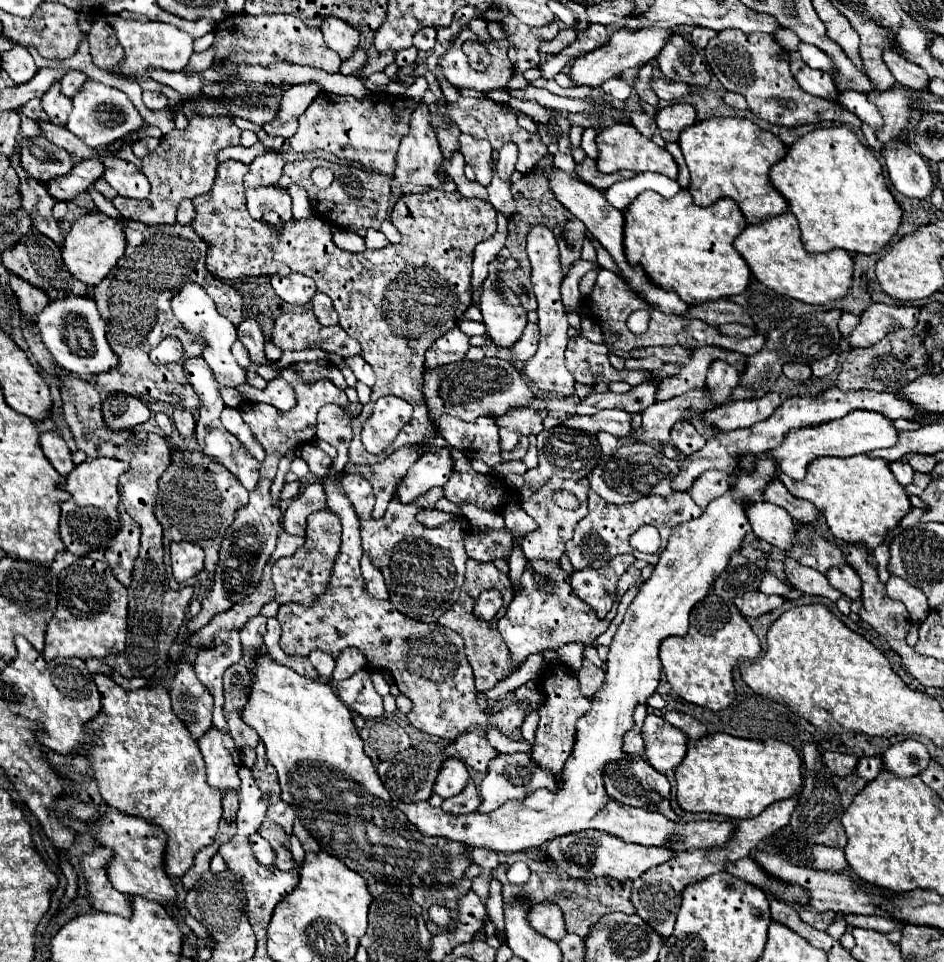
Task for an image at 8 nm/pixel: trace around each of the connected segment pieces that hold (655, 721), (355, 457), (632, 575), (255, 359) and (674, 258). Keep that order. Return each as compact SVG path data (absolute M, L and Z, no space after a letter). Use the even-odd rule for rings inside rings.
M646 715L642 725L644 759L660 773L676 769L686 755L686 735L662 717Z
M356 425L356 427L352 429L352 431L354 431L354 439L352 439L352 443L350 443L350 461L360 463L360 465L374 465L374 463L380 462L380 457L371 455L366 449L360 447L360 429L358 429L358 427L360 427L360 425Z
M542 559L528 561L520 585L512 583L514 599L506 609L506 615L498 621L498 631L506 641L506 645L510 647L514 667L520 667L528 655L542 653L544 649L558 649L560 645L566 645L570 641L582 641L582 643L594 641L598 635L602 635L608 629L610 621L616 615L620 597L632 585L636 585L638 579L640 579L640 569L632 565L618 581L618 599L614 609L604 619L598 619L596 613L582 599L574 595L570 587L570 575L560 567L560 561L558 563L542 563Z
M252 307L252 309L248 311L248 315L250 315L250 319L246 319L244 323L238 325L238 339L240 339L240 341L246 345L246 349L250 351L252 363L270 365L272 361L266 359L266 355L264 355L264 343L266 343L266 339L264 339L264 335L262 335L260 327L258 327L256 309Z
M686 189L672 199L644 191L630 203L624 215L624 253L630 263L642 265L658 287L678 293L684 303L718 301L742 293L750 281L746 261L732 247L732 241L744 227L742 211L728 197L710 207L698 207Z

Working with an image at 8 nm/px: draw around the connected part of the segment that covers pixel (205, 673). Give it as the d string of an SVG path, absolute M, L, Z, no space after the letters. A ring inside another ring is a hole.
M220 631L214 635L214 647L206 647L206 651L196 653L194 669L198 679L206 685L206 689L214 697L214 725L218 729L228 731L224 719L224 693L222 693L222 675L234 663L242 659L242 645L236 631Z

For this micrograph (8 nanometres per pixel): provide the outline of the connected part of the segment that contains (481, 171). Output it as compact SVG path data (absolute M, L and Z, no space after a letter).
M460 135L460 153L464 155L466 163L474 169L476 181L484 187L492 181L492 147L488 141L474 139L470 135Z

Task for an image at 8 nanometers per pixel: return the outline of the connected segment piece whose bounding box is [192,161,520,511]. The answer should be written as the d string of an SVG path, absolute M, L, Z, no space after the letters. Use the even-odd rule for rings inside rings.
M224 161L218 165L216 181L210 193L196 197L192 203L196 207L196 219L192 221L194 231L210 245L208 249L208 259L206 259L206 269L210 269L210 275L214 279L224 279L224 281L238 281L242 277L272 277L272 275L290 275L290 273L302 273L306 277L312 277L318 291L326 293L334 309L340 315L340 327L354 337L362 345L362 359L372 365L374 375L376 375L376 385L372 387L372 403L380 399L382 395L394 395L404 401L408 401L414 409L414 419L402 427L398 433L398 439L394 441L394 451L402 445L424 445L430 449L450 449L454 453L454 475L450 481L444 485L446 499L452 503L474 503L476 507L482 507L486 511L498 511L502 509L508 501L516 503L520 501L518 491L506 487L502 479L494 479L492 475L482 475L476 473L470 467L470 459L462 455L462 451L450 447L438 431L428 421L428 411L422 395L422 375L424 375L424 353L430 343L434 343L438 337L442 337L446 331L458 327L462 321L464 311L472 305L472 253L474 247L480 241L490 239L496 233L496 209L482 201L482 199L466 199L458 191L454 193L444 193L436 189L428 189L418 195L402 195L392 213L390 219L394 227L402 233L402 241L398 245L390 245L380 251L370 251L366 249L364 253L348 253L338 249L332 243L332 235L328 225L318 219L318 217L308 217L308 219L290 219L282 223L282 227L270 227L268 223L258 223L256 219L250 217L246 209L246 199L244 199L244 175L248 173L248 165L240 161Z

